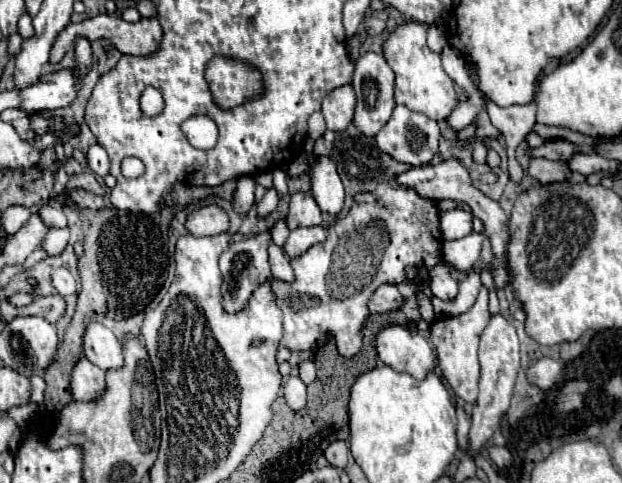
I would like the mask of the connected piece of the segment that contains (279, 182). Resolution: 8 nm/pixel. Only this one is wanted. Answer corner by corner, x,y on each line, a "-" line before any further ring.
281,169
273,171
273,187
275,187
275,191
277,191
279,197
287,195
287,175

